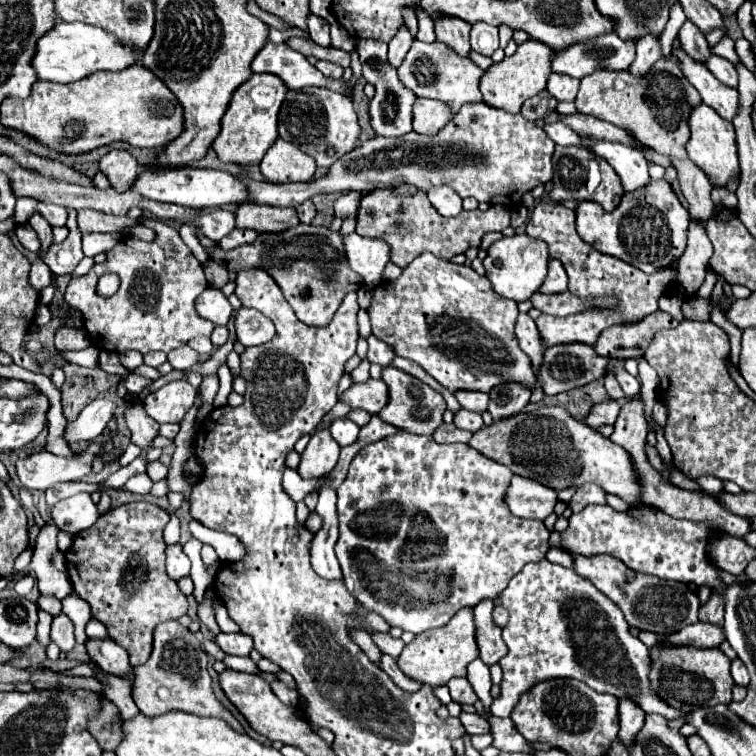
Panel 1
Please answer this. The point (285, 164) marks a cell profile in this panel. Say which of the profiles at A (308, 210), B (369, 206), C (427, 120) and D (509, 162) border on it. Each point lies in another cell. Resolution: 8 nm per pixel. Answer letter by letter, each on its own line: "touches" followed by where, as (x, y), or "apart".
A: apart
B: apart
C: apart
D: touches (286, 182)

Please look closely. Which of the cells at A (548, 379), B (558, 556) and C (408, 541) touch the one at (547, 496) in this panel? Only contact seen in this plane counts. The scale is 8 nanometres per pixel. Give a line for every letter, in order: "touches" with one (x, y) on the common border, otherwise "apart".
A: apart
B: apart
C: touches (510, 509)

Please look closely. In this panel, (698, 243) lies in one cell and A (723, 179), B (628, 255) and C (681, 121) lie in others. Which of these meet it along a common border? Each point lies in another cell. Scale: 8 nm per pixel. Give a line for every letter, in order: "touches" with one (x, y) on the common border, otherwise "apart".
A: apart
B: touches (686, 239)
C: touches (698, 220)

